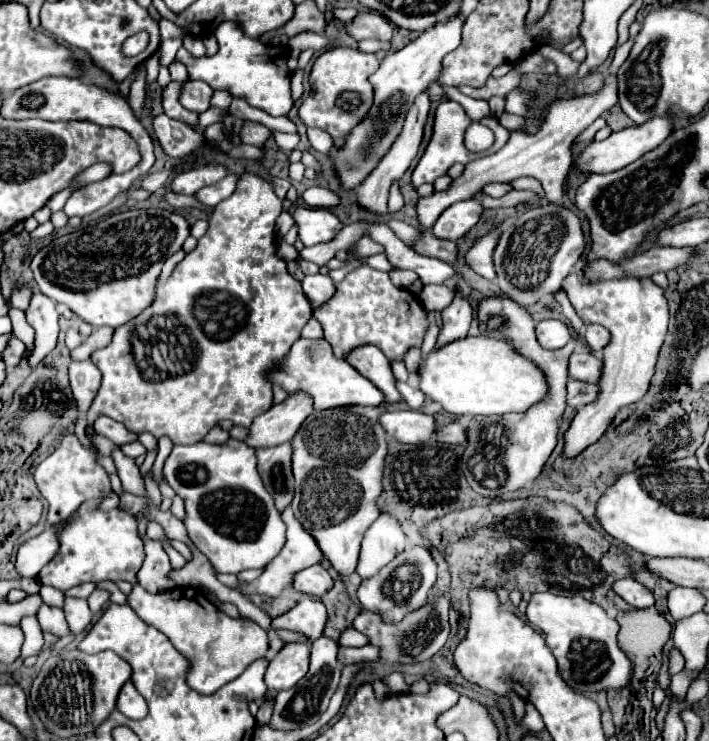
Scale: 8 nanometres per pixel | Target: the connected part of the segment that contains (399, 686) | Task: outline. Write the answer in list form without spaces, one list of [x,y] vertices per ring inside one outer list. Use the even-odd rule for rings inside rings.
[[[399,672],[389,674],[389,676],[385,678],[385,684],[391,688],[391,692],[393,692],[393,694],[403,694],[403,692],[409,692],[409,684],[405,682],[403,674],[399,674]]]

